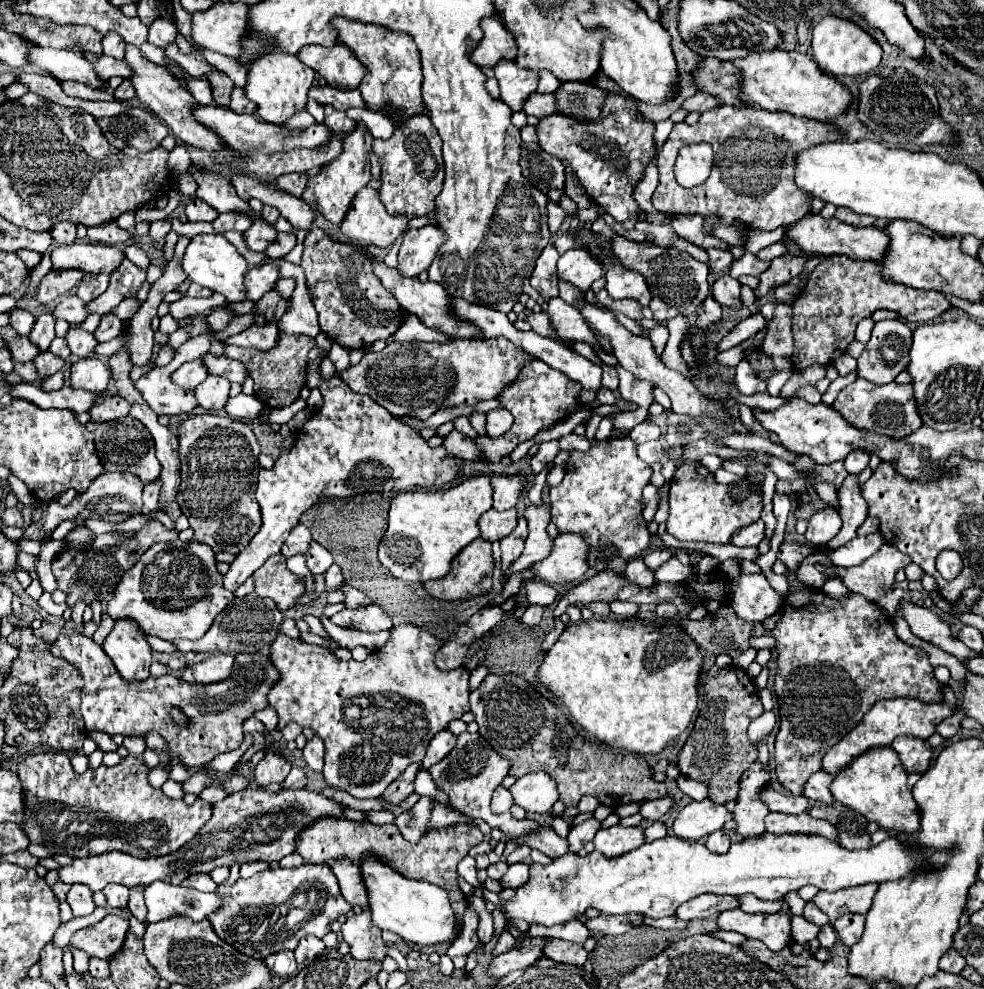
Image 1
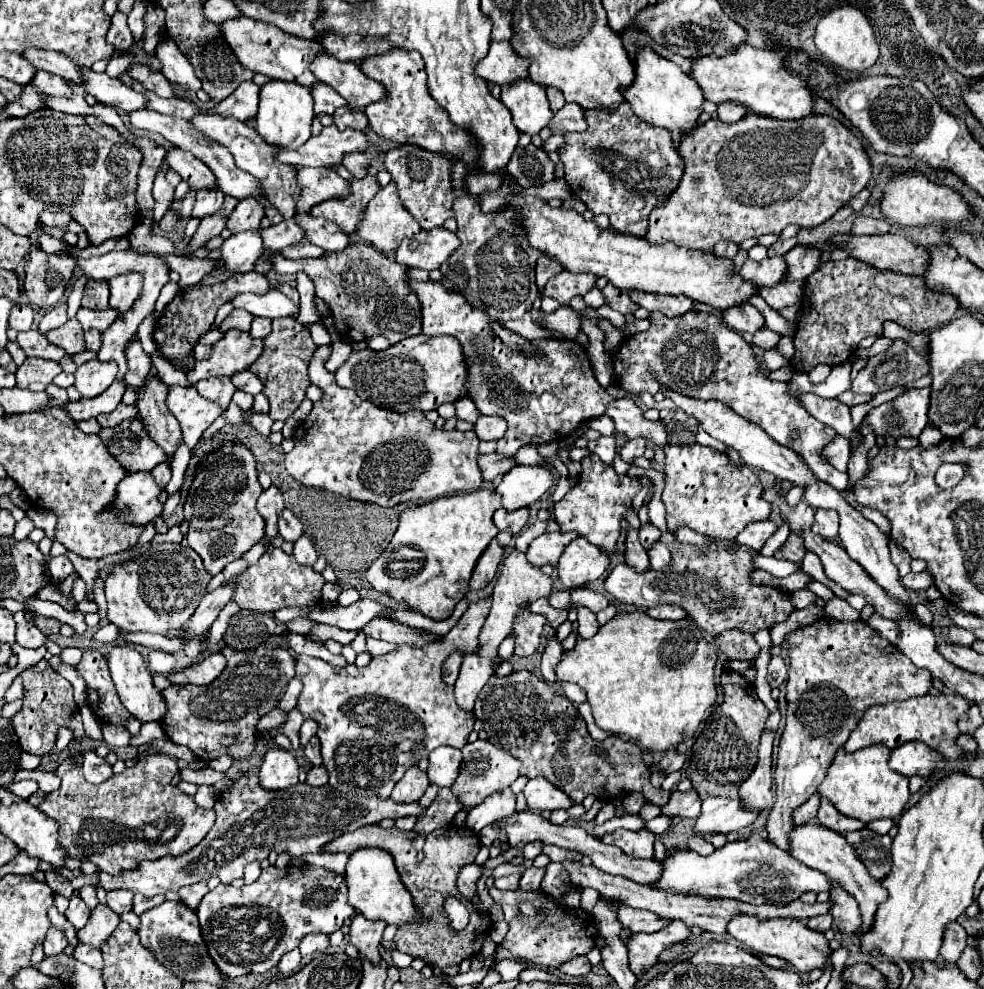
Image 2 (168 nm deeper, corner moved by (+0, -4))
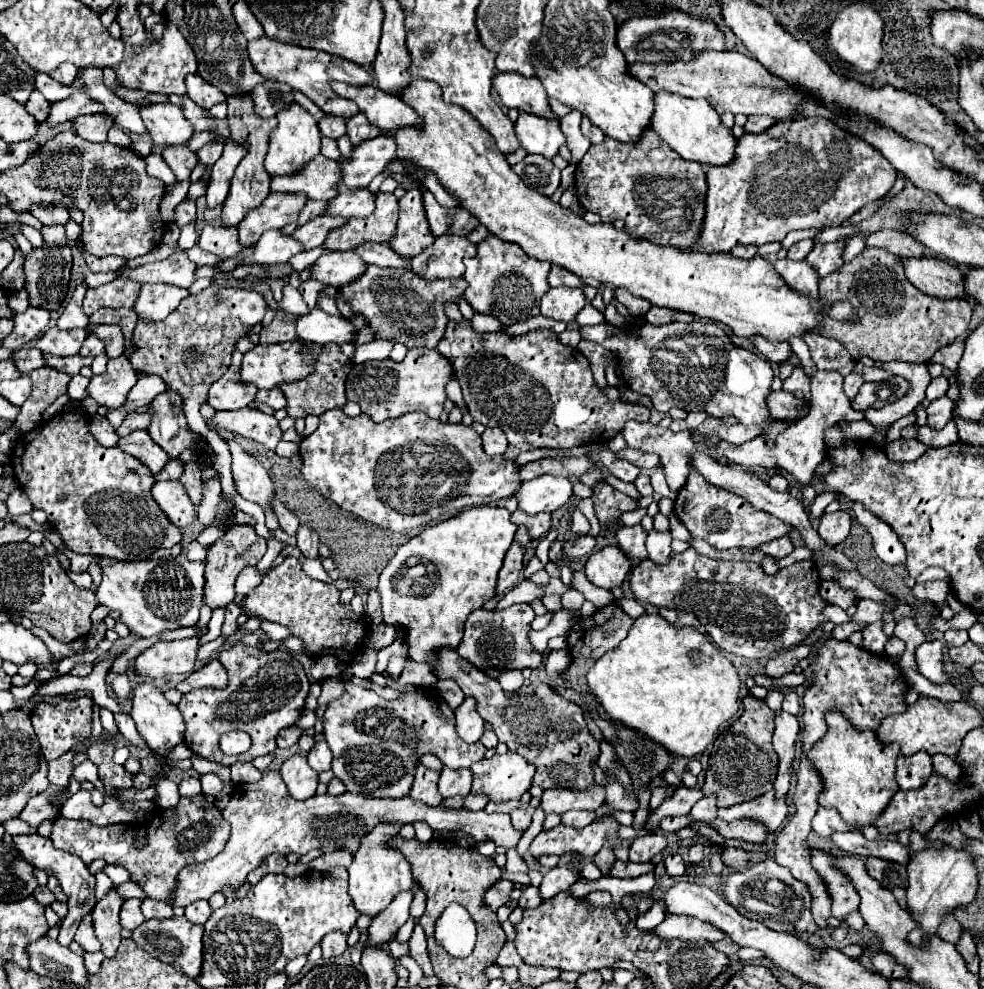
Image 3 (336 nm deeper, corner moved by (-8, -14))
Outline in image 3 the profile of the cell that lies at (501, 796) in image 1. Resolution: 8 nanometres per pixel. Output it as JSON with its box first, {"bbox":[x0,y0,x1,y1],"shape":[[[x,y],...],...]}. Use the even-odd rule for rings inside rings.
{"bbox":[510,808,532,830],"shape":[[[524,808],[512,810],[512,812],[510,812],[510,818],[512,818],[512,824],[514,824],[516,828],[520,828],[520,830],[526,830],[526,828],[530,826],[530,822],[532,822],[532,814],[530,814],[528,810],[524,810]]]}

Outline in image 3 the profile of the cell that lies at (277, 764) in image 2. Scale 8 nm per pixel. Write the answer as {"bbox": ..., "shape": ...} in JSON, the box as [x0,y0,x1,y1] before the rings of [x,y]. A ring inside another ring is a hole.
{"bbox":[280,754,318,800],"shape":[[[294,754],[288,760],[284,760],[280,774],[292,798],[306,800],[314,796],[316,786],[318,786],[318,774],[308,766],[306,756]]]}

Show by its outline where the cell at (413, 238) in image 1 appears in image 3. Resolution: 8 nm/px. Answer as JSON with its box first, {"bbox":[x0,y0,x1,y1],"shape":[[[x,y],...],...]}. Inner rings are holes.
{"bbox":[412,236,476,280],"shape":[[[440,236],[428,250],[412,258],[412,272],[424,280],[462,278],[466,256],[476,256],[476,244],[464,236]]]}

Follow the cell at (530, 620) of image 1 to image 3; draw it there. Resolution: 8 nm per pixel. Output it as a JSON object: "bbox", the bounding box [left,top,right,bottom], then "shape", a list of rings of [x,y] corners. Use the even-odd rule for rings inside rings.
{"bbox":[458,604,542,670],"shape":[[[516,604],[502,612],[488,612],[488,610],[476,610],[468,616],[464,626],[464,638],[458,646],[458,654],[472,662],[480,670],[492,670],[492,668],[538,668],[542,664],[542,652],[534,650],[530,642],[530,624],[534,620],[534,610],[530,604]]]}

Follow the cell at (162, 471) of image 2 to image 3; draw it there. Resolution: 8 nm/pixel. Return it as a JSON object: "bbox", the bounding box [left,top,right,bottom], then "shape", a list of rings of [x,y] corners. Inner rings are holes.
{"bbox":[156,460,182,480],"shape":[[[170,460],[160,474],[156,474],[156,480],[176,480],[182,474],[182,462],[180,460]]]}

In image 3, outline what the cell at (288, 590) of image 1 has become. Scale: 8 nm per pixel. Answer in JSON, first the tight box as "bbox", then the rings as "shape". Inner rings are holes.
{"bbox":[242,558,368,662],"shape":[[[284,558],[284,562],[272,568],[262,582],[244,598],[242,610],[262,616],[264,620],[278,622],[292,630],[294,636],[302,638],[306,650],[314,656],[336,654],[342,662],[352,662],[364,640],[368,626],[364,616],[352,612],[350,606],[338,602],[340,590],[334,584],[326,584],[310,578],[296,558]]]}

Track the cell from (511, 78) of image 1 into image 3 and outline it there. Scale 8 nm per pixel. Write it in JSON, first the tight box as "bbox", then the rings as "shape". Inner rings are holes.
{"bbox":[516,110,566,160],"shape":[[[518,110],[516,136],[528,154],[542,154],[544,158],[550,160],[552,156],[558,154],[558,148],[566,142],[558,120],[540,118],[524,110]]]}

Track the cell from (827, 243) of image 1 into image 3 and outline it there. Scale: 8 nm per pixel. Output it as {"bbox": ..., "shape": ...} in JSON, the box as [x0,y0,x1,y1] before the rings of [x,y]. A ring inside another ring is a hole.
{"bbox":[906,258,964,298],"shape":[[[906,258],[906,278],[924,294],[936,298],[964,298],[962,272],[940,258]]]}

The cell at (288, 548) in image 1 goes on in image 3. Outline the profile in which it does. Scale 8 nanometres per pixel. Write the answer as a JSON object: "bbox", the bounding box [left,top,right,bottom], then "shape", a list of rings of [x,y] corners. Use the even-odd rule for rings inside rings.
{"bbox":[274,498,300,536],"shape":[[[278,498],[274,500],[274,510],[276,510],[276,516],[278,516],[278,520],[280,520],[280,528],[282,528],[284,532],[288,532],[290,536],[296,536],[298,526],[300,526],[298,518],[296,518],[288,508],[284,508],[284,504],[282,504]]]}

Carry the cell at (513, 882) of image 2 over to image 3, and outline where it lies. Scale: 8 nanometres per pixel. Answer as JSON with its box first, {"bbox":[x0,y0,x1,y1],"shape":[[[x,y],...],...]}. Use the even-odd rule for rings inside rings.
{"bbox":[518,886,542,908],"shape":[[[534,886],[524,888],[524,890],[522,890],[522,896],[520,896],[520,900],[518,900],[520,908],[536,908],[540,902],[542,902],[542,898],[540,898],[540,894],[538,894],[538,888],[534,888]]]}

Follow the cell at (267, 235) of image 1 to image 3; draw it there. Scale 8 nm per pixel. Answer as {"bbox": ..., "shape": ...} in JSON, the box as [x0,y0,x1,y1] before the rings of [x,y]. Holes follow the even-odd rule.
{"bbox":[294,216,346,250],"shape":[[[320,216],[314,218],[310,222],[306,222],[304,226],[298,226],[294,230],[294,238],[304,246],[304,250],[312,250],[316,246],[324,244],[324,238],[328,238],[328,232],[332,228],[338,228],[346,222],[346,218],[332,218],[332,216]]]}

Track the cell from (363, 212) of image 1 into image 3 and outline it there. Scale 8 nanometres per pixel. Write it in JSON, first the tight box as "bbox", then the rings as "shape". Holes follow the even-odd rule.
{"bbox":[388,188,434,258],"shape":[[[418,188],[408,190],[406,196],[398,200],[398,206],[400,206],[400,216],[396,224],[396,234],[394,238],[390,238],[388,244],[396,254],[404,258],[412,258],[420,254],[424,248],[432,246],[434,242],[434,236],[430,234],[430,228],[424,216],[420,190]]]}

